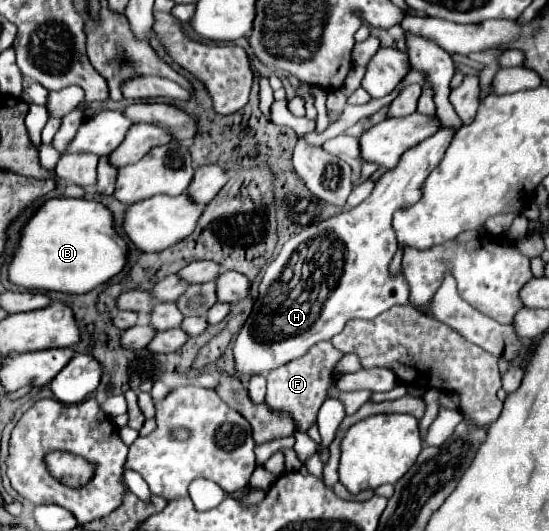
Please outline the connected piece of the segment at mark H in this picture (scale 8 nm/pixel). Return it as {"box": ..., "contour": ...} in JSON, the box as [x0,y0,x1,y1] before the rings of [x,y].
{"box":[235,126,453,374],"contour":[[[443,126],[433,136],[415,144],[399,158],[399,164],[387,170],[375,184],[371,196],[363,200],[359,206],[349,208],[329,220],[321,220],[313,226],[305,226],[299,234],[289,238],[275,260],[267,266],[265,276],[259,284],[259,296],[253,304],[253,310],[243,324],[237,340],[235,340],[235,366],[241,374],[267,374],[271,368],[279,368],[289,360],[303,356],[313,344],[321,340],[331,340],[339,334],[347,320],[363,318],[373,320],[375,316],[387,312],[393,306],[413,306],[409,300],[409,284],[403,272],[391,274],[389,264],[397,252],[395,232],[391,228],[391,216],[397,208],[413,204],[421,196],[421,184],[431,174],[431,170],[443,158],[447,146],[453,140],[453,130]]]}

